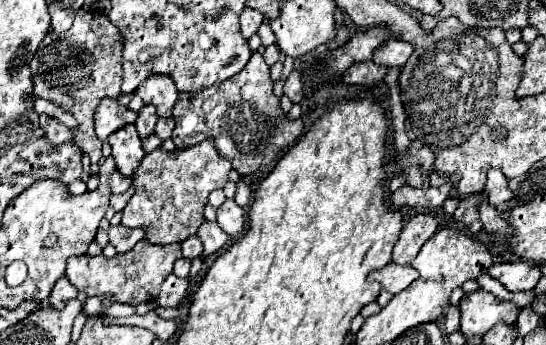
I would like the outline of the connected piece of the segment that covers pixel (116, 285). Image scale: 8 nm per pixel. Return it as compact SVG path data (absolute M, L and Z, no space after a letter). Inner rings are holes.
M138 241L128 253L118 253L110 259L104 255L70 257L66 267L66 277L78 291L84 291L86 295L102 297L106 293L112 293L118 303L130 303L136 307L144 301L156 299L156 295L160 293L162 281L172 273L174 261L180 257L182 257L180 243L152 245L146 241Z

